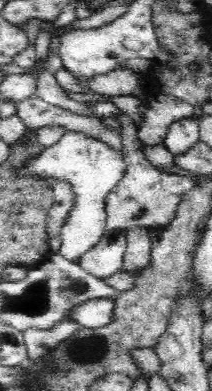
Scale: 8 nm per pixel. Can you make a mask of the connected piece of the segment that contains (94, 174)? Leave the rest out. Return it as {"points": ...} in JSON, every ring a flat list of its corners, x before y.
{"points":[[67,132,54,146,46,150,30,163,25,172,33,172,45,178,67,179,75,193,77,202,71,212,71,217,63,228,63,240,59,253,69,262,79,265,85,252,103,237,106,226,106,204,104,198,109,192,125,178,127,166,122,150,116,150,101,141,83,132]]}

